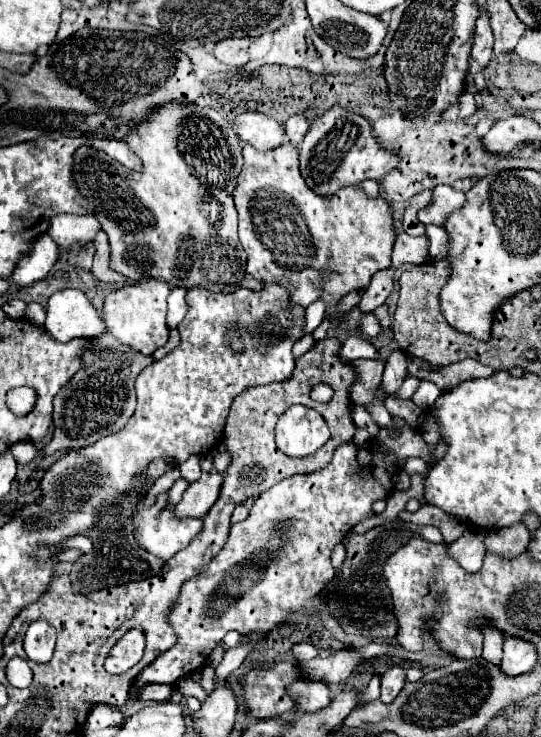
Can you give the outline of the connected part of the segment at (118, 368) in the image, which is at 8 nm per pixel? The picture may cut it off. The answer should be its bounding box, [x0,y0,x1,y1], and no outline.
[45,335,153,455]

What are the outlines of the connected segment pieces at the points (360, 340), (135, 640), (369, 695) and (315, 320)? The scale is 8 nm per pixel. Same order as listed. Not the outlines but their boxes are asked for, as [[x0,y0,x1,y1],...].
[[341,336,382,361],[105,627,145,673],[363,673,381,701],[305,299,325,335]]

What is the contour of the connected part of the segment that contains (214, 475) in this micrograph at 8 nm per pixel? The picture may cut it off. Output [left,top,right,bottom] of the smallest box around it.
[175,453,223,519]

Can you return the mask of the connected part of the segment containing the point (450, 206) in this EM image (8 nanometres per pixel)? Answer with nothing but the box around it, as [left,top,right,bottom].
[419,185,465,227]

